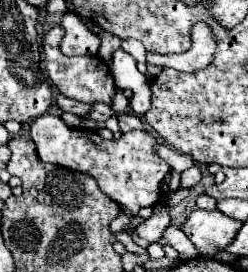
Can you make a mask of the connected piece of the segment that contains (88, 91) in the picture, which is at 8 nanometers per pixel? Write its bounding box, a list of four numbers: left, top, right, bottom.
[43,25,117,103]

